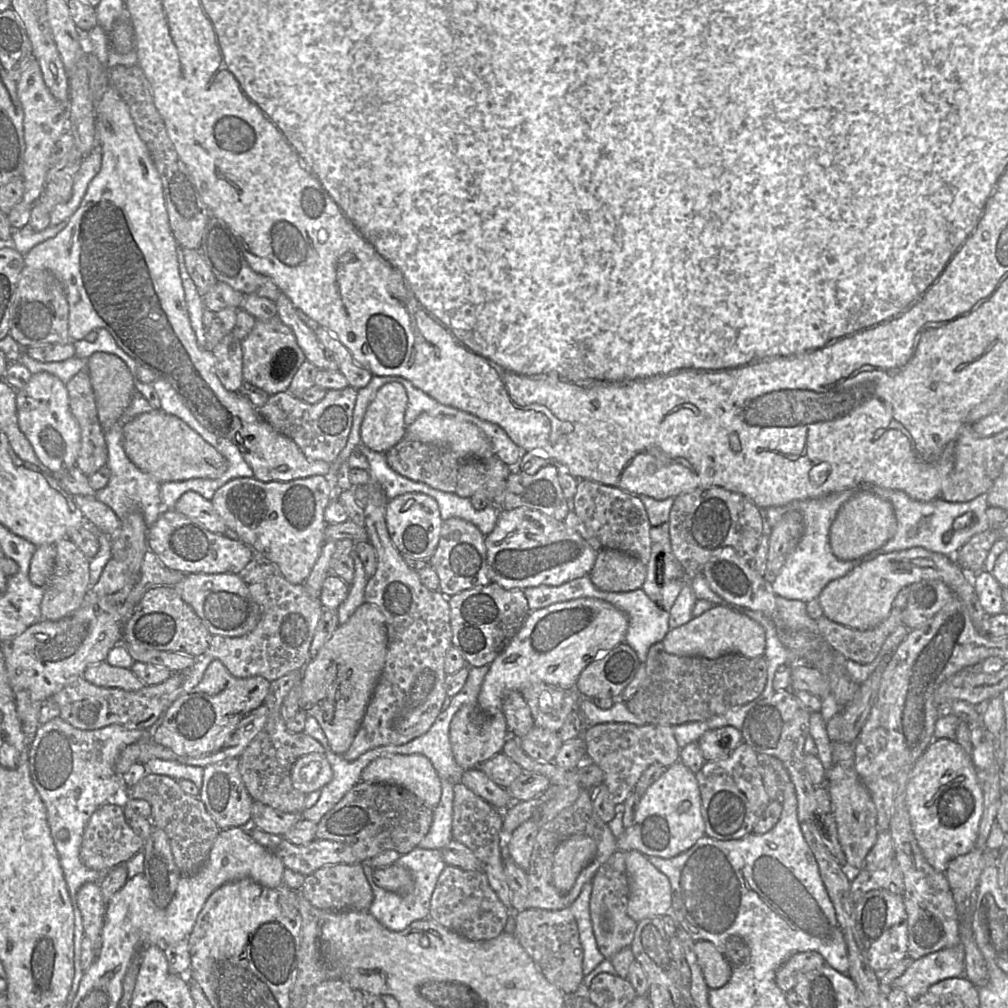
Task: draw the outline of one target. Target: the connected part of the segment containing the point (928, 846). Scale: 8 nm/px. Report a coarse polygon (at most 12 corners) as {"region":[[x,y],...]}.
{"region":[[933,739],[905,794],[936,871],[975,849],[983,792],[971,755]]}

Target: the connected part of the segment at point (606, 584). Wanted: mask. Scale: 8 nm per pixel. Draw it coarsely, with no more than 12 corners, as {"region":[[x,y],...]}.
{"region":[[601,549],[589,578],[601,591],[642,587],[646,565]]}

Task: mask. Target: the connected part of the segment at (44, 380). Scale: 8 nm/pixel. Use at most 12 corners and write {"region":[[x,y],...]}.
{"region":[[32,374],[18,426],[53,474],[75,466],[81,430],[66,385]]}

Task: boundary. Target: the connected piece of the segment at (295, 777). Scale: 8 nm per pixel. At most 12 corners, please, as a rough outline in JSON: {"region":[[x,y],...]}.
{"region":[[325,755],[301,756],[291,771],[292,785],[309,794],[333,778]]}

